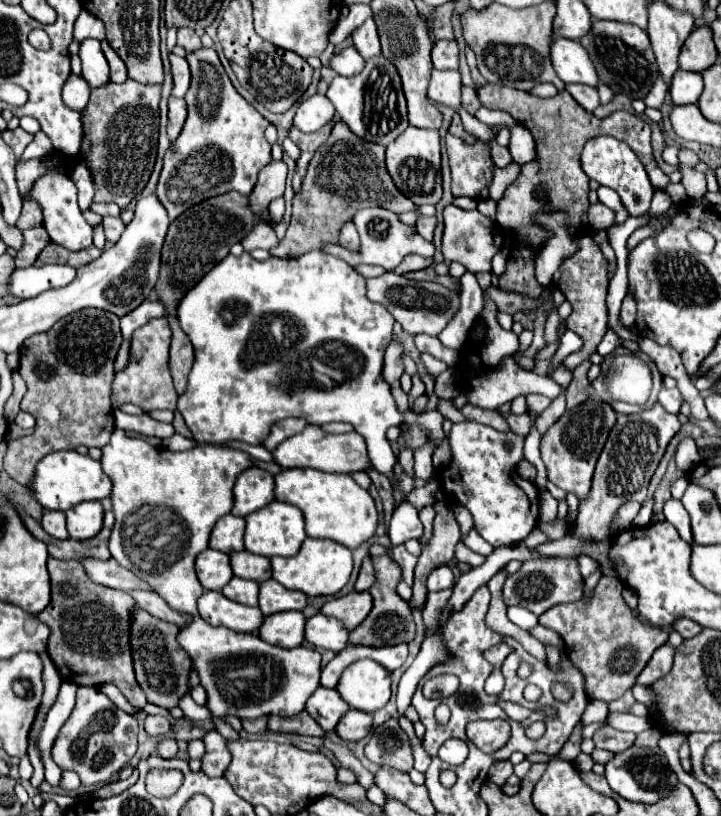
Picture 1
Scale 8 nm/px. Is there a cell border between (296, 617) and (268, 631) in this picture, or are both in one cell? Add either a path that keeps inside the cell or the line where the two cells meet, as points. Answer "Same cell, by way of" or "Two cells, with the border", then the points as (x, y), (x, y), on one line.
Same cell, by way of (282, 625)

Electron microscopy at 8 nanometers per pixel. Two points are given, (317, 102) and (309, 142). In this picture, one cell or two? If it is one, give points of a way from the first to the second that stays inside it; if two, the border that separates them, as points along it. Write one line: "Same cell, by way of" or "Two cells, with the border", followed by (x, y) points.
Two cells, with the border (293, 125), (296, 128), (299, 128), (302, 132), (312, 133), (317, 132), (320, 128), (323, 128), (330, 120), (336, 118)

